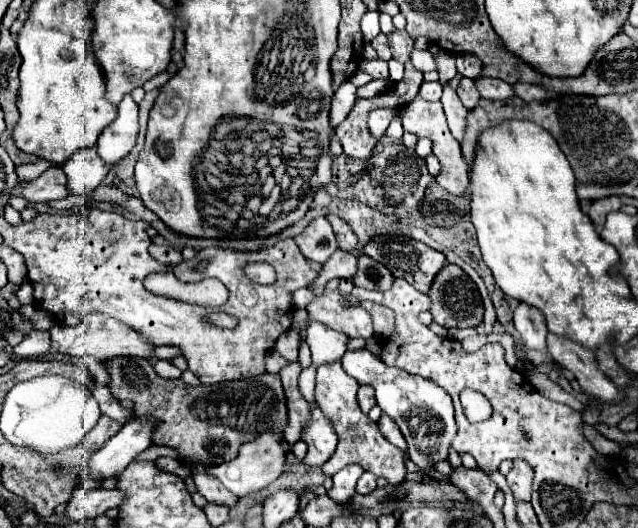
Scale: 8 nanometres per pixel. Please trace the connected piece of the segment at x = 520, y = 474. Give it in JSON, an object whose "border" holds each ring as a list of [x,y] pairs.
{"border":[[[524,459],[512,461],[512,469],[506,475],[506,481],[508,481],[516,501],[528,501],[528,497],[532,493],[532,477],[534,477],[534,471],[532,471],[530,463],[526,463]]]}

